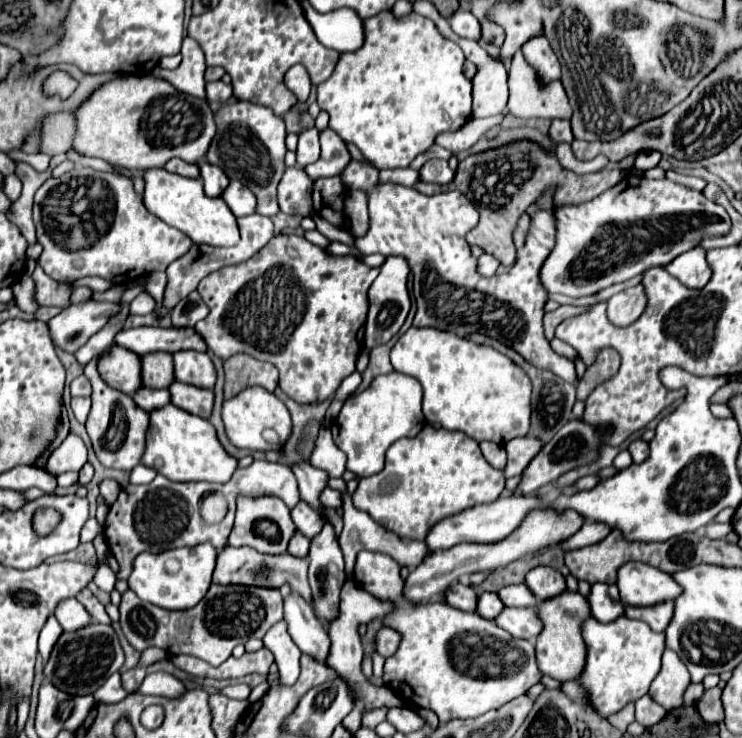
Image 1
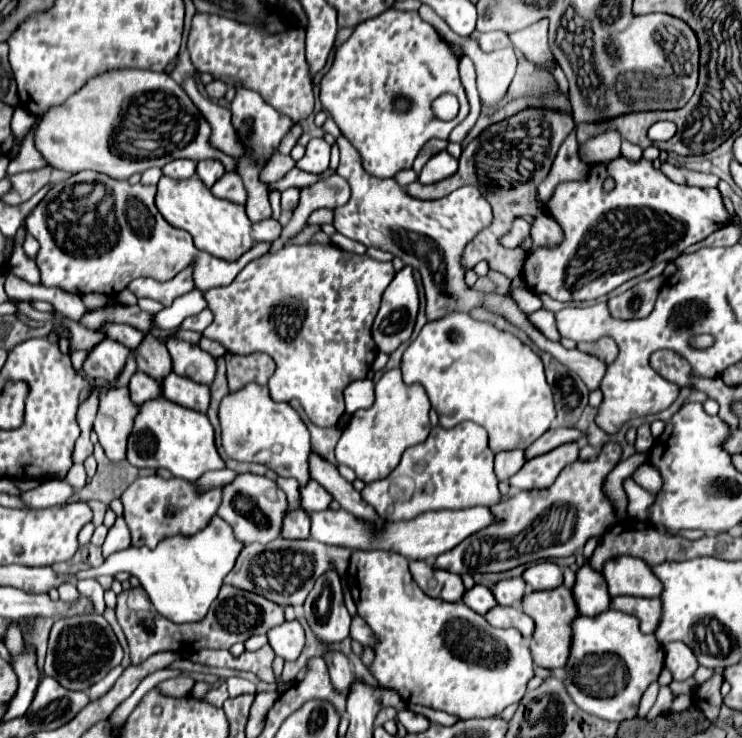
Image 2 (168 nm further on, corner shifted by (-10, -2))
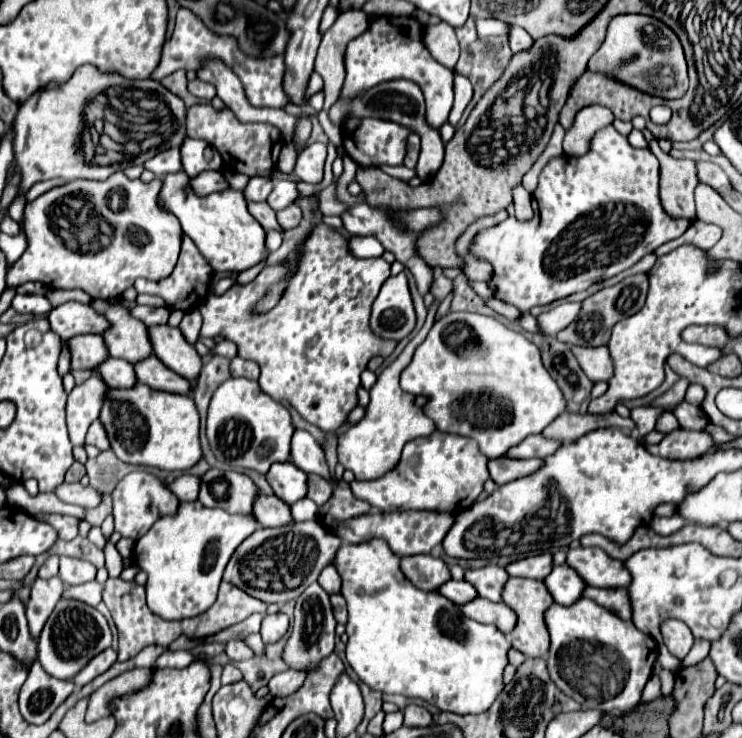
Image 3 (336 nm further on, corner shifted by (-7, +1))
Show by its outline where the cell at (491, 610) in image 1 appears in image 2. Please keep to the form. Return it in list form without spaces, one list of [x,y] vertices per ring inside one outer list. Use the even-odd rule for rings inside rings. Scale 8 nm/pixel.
[[[474,585],[472,589],[466,589],[462,601],[480,615],[484,615],[486,611],[490,611],[496,605],[496,599],[494,599],[492,591],[484,585]]]

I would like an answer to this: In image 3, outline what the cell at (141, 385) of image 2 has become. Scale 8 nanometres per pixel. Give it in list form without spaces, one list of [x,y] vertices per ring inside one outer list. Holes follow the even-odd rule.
[[[107,358],[97,372],[105,378],[105,382],[109,382],[111,388],[133,388],[137,384],[137,376],[135,376],[135,368],[129,362],[121,362],[117,358]]]

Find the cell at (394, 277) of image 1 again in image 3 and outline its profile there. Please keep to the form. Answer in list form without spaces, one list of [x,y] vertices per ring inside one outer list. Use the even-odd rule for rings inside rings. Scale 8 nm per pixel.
[[[405,272],[389,276],[381,286],[371,312],[371,330],[385,340],[399,342],[415,328],[415,310]]]

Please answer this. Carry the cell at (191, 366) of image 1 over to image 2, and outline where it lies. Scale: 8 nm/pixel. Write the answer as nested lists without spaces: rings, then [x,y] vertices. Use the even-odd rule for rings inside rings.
[[[168,337],[166,347],[172,357],[172,371],[202,385],[212,383],[216,373],[216,361],[210,357],[210,353],[178,337]]]

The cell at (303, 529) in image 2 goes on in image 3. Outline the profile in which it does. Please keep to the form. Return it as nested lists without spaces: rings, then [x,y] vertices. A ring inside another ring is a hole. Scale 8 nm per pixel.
[[[261,494],[257,500],[255,500],[255,518],[261,526],[267,526],[267,528],[275,528],[275,526],[285,526],[285,524],[291,524],[291,508],[281,502],[277,496],[265,496]]]

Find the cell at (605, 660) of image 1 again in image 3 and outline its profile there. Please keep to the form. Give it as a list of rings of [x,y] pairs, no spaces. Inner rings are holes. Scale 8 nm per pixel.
[[[583,598],[573,606],[555,604],[553,608],[549,608],[549,612],[545,612],[545,624],[549,626],[549,634],[551,634],[547,668],[553,682],[563,694],[567,694],[585,708],[597,708],[601,712],[611,712],[615,708],[629,710],[639,702],[643,686],[647,684],[657,658],[657,644],[653,642],[653,638],[637,630],[633,622],[625,622],[623,618],[617,618],[617,614],[605,610],[603,606],[599,606],[589,598]]]

